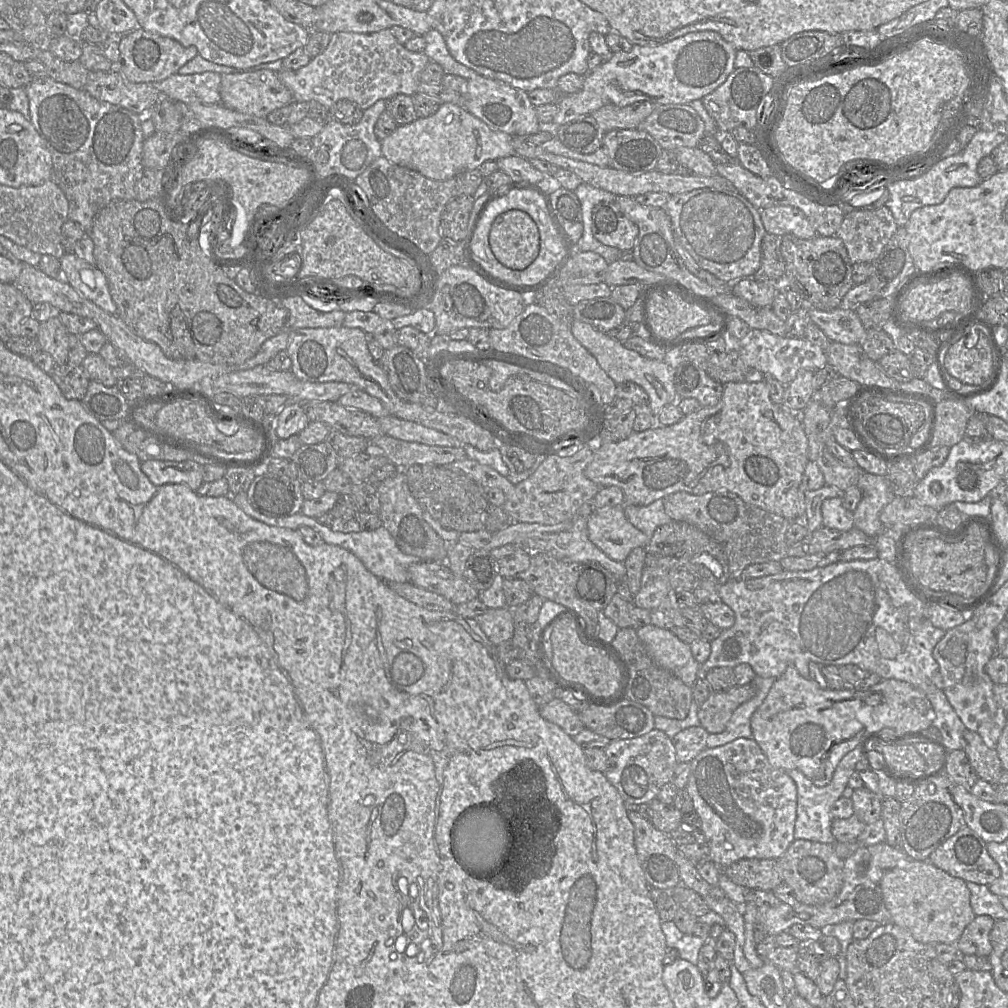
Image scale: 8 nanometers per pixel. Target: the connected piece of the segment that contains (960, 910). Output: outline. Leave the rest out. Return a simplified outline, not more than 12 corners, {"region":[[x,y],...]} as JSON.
{"region":[[907,859],[880,881],[890,922],[956,944],[975,914],[965,881]]}

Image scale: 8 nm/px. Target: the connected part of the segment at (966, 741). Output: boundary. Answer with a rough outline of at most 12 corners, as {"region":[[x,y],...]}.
{"region":[[965,730],[962,748],[979,778],[996,785],[1002,765],[995,748]]}

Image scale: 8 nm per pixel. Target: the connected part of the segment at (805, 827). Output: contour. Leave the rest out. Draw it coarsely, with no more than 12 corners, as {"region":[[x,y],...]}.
{"region":[[866,740],[842,757],[831,781],[816,786],[785,770],[797,787],[795,839],[835,844],[831,808]]}

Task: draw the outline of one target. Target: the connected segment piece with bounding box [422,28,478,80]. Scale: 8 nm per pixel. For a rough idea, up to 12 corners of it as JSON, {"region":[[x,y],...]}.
{"region":[[432,28],[422,37],[423,53],[445,74],[467,80],[476,71],[452,57],[443,35]]}

